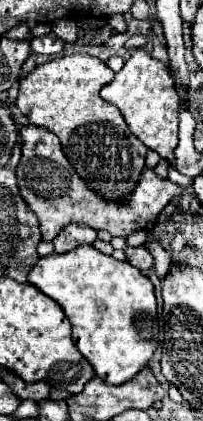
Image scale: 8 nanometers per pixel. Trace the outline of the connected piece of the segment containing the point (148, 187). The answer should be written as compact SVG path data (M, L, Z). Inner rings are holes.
M19 126L21 134L21 162L17 166L17 182L23 200L37 214L41 224L41 234L45 242L53 242L55 236L69 224L85 224L95 230L107 230L111 236L127 238L129 234L143 230L163 204L168 204L175 196L183 193L183 188L169 179L161 179L154 169L144 166L141 178L129 200L121 206L115 200L105 200L101 194L89 190L87 182L75 172L69 158L63 154L59 138L41 126ZM159 186L159 190L157 190ZM167 192L167 194L165 194Z

